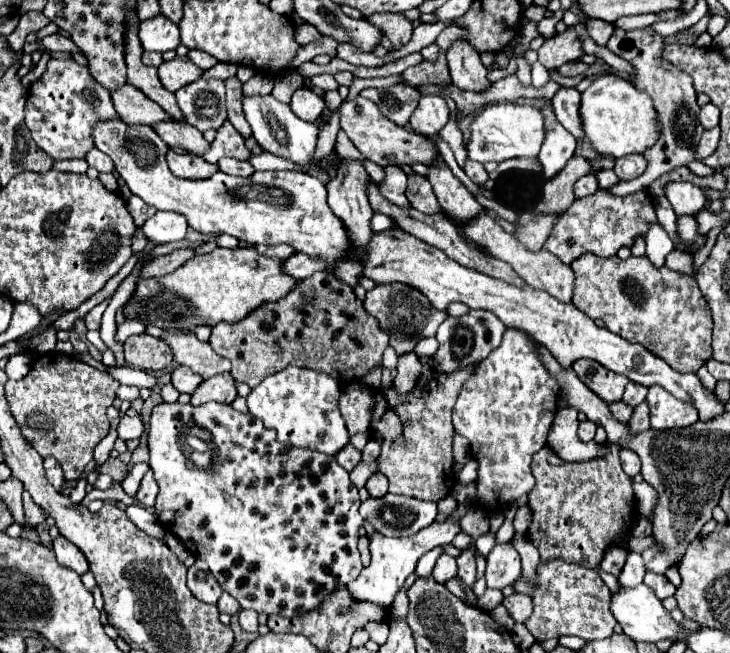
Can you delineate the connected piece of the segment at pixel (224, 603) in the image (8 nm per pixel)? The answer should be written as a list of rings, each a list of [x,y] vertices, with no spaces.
[[[226,592],[220,596],[220,602],[218,602],[216,606],[218,606],[220,612],[226,612],[226,614],[230,614],[230,616],[232,616],[232,614],[238,614],[238,612],[242,610],[240,604],[236,602],[236,598],[232,598],[232,596],[226,594]]]

